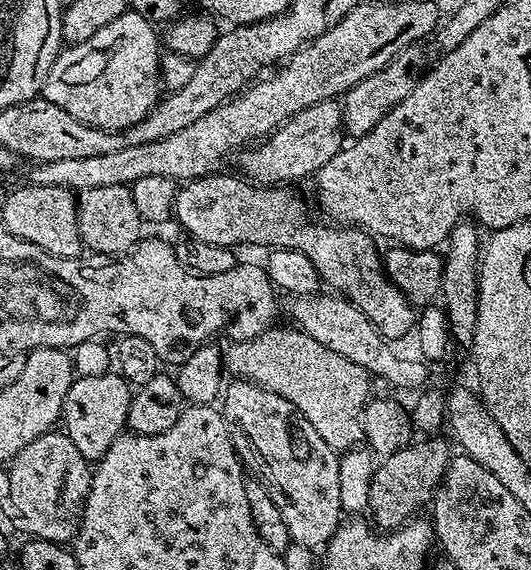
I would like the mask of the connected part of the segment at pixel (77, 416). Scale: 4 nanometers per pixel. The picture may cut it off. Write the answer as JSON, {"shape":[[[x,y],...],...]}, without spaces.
{"shape":[[[108,370],[96,377],[78,377],[68,389],[62,406],[64,434],[88,461],[101,459],[118,435],[123,434],[132,398],[132,387],[125,376]]]}

